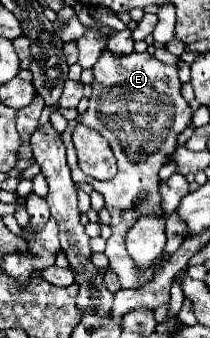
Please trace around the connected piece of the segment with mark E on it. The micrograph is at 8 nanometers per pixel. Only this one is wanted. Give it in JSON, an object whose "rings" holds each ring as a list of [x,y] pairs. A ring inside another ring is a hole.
{"rings":[[[104,51],[98,59],[98,63],[92,67],[94,83],[92,83],[92,97],[86,113],[76,117],[78,123],[84,123],[96,131],[102,131],[102,137],[108,139],[116,161],[118,161],[118,173],[112,181],[94,181],[92,177],[84,175],[76,163],[76,151],[72,145],[72,131],[76,127],[66,127],[62,133],[62,143],[66,145],[66,157],[70,165],[72,179],[76,185],[90,183],[96,191],[100,191],[106,199],[106,209],[112,215],[112,237],[106,245],[106,255],[110,259],[110,269],[118,273],[122,289],[140,289],[154,277],[154,269],[166,261],[166,253],[150,267],[150,269],[138,269],[134,265],[134,259],[128,255],[124,247],[124,237],[128,229],[134,225],[138,217],[156,215],[162,217],[162,197],[160,197],[160,179],[158,171],[162,165],[170,161],[170,153],[176,149],[178,135],[190,125],[192,109],[188,101],[180,93],[180,79],[178,79],[178,67],[176,65],[164,65],[158,59],[150,57],[148,52],[138,53],[133,51],[130,55],[112,55],[110,51]],[[148,193],[148,201],[134,203],[136,195]]]}

